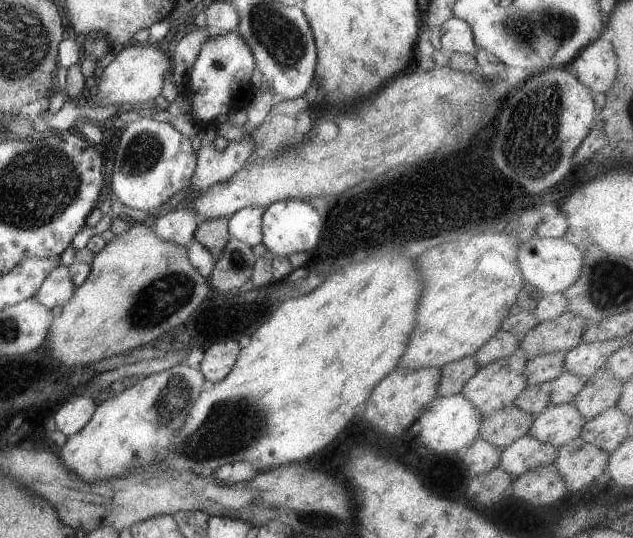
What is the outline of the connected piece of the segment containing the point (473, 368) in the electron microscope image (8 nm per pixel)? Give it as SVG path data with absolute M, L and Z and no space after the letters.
M468 356L447 364L444 364L439 370L441 378L439 383L438 396L451 396L459 394L466 382L478 373L480 369L477 359L474 356Z

